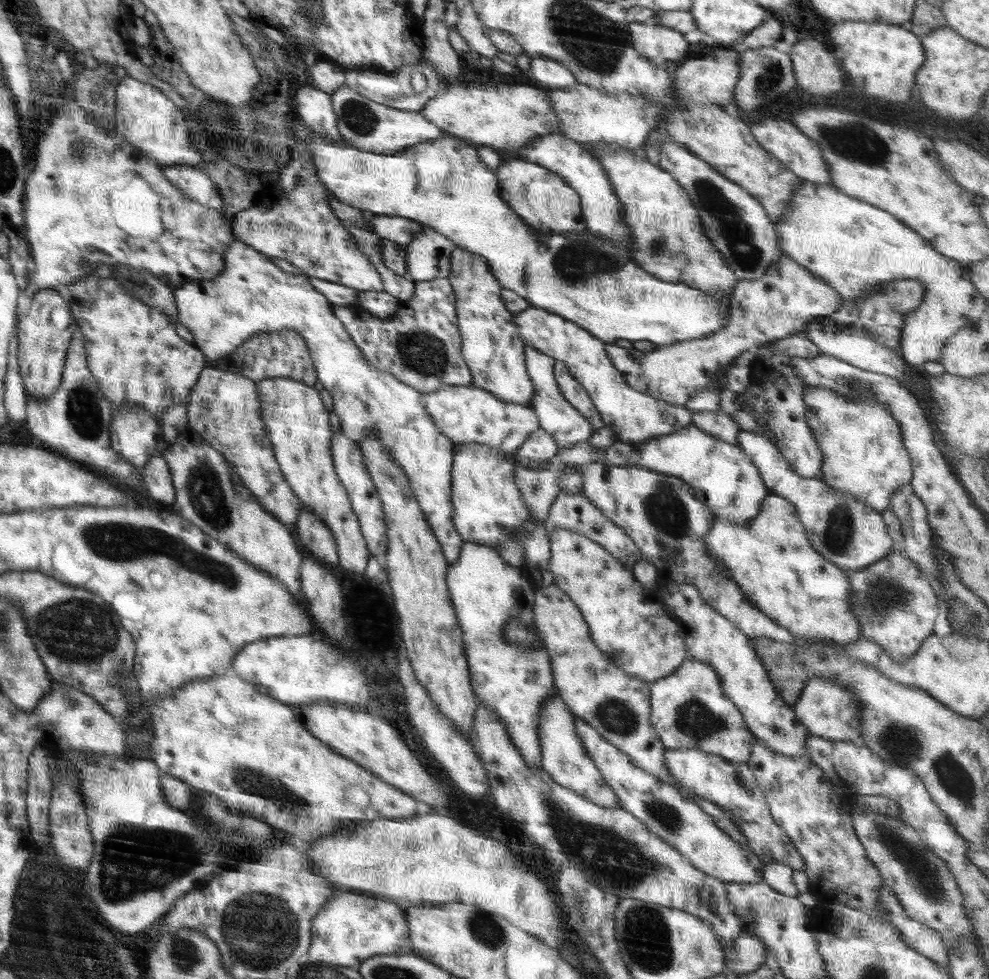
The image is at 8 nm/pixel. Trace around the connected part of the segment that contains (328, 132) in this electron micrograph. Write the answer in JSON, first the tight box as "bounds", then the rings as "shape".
{"bounds":[294,85,344,141],"shape":[[[306,85],[298,90],[294,100],[294,115],[310,130],[329,141],[344,141],[338,131],[331,96],[316,86]]]}

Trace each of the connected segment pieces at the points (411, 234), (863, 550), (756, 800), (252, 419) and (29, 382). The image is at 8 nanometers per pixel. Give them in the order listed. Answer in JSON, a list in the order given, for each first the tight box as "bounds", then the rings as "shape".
[{"bounds":[364,211,422,247],"shape":[[[364,211],[368,225],[373,228],[373,234],[382,239],[398,243],[402,247],[408,246],[412,240],[421,234],[422,225],[415,220],[397,216],[377,215]]]},{"bounds":[737,432,893,572],"shape":[[[739,432],[737,445],[752,458],[770,494],[782,496],[796,506],[796,515],[806,529],[808,542],[831,564],[846,572],[860,571],[893,551],[893,540],[881,512],[867,507],[848,492],[834,490],[819,477],[798,475],[777,446],[759,433]]]},{"bounds":[664,748,804,870],"shape":[[[697,748],[668,749],[664,754],[668,773],[684,785],[694,797],[700,797],[720,805],[732,813],[734,823],[748,839],[748,846],[762,861],[762,864],[784,863],[794,870],[804,870],[804,859],[794,847],[790,837],[770,814],[762,789],[748,763],[729,761],[720,755],[710,754]]]},{"bounds":[187,366,302,528],"shape":[[[205,366],[191,388],[187,407],[189,430],[194,431],[224,456],[236,469],[236,476],[242,479],[242,483],[256,496],[266,511],[293,528],[302,505],[276,462],[273,445],[260,418],[257,383],[236,372],[228,373],[214,366]]]},{"bounds":[17,288,79,399],"shape":[[[54,288],[36,292],[24,319],[18,323],[17,361],[24,390],[30,397],[50,399],[62,382],[65,356],[79,324],[71,317],[68,298]]]}]

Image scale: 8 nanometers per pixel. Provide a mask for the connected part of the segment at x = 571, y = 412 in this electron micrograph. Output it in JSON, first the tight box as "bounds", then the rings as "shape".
{"bounds":[524,346,593,450],"shape":[[[525,346],[524,352],[526,368],[534,383],[534,396],[529,405],[536,411],[540,429],[552,436],[560,450],[587,442],[593,434],[592,424],[562,396],[554,376],[553,368],[556,360],[532,347]]]}

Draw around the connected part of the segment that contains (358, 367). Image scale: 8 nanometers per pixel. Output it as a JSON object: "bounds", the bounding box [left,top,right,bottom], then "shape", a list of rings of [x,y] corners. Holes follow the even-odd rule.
{"bounds":[173,237,465,565],"shape":[[[233,237],[228,249],[224,251],[224,273],[212,277],[212,279],[198,279],[184,281],[179,287],[173,288],[175,302],[178,310],[178,322],[188,328],[192,334],[193,345],[202,352],[208,361],[215,362],[221,356],[234,352],[242,342],[249,340],[255,333],[281,332],[282,330],[294,330],[304,338],[312,364],[317,376],[317,386],[325,388],[333,398],[334,412],[342,423],[342,433],[353,442],[361,442],[365,438],[379,438],[389,450],[392,451],[393,460],[408,475],[410,487],[415,494],[418,505],[430,523],[436,539],[440,541],[442,553],[449,565],[455,564],[460,556],[460,550],[465,543],[456,531],[452,523],[452,466],[456,444],[444,436],[436,427],[432,417],[426,413],[422,403],[423,393],[415,388],[400,382],[388,372],[373,367],[356,346],[356,343],[344,328],[344,324],[334,315],[332,304],[324,296],[312,287],[310,279],[306,275],[288,273],[284,269],[274,265],[264,253],[258,252],[247,243],[238,241]],[[375,430],[374,437],[369,434]]]}

